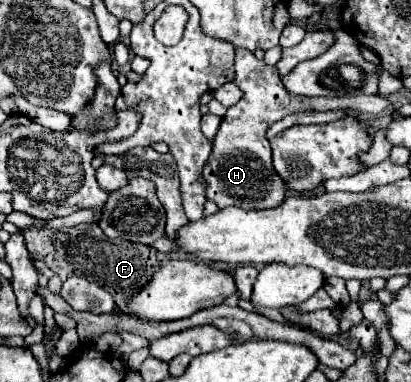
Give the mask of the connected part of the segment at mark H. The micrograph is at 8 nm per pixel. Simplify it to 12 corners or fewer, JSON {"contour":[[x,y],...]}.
{"contour":[[235,50],[243,98],[203,168],[219,208],[275,208],[285,182],[267,128],[301,110],[379,114],[387,98],[291,96],[275,66]]}

